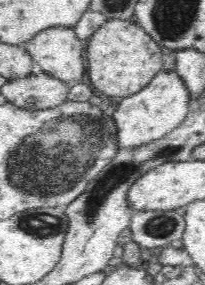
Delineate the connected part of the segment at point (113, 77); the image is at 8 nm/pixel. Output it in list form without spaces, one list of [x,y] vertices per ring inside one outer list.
[[[107,19],[85,41],[89,85],[99,95],[126,97],[142,89],[162,67],[161,48],[134,20]]]

